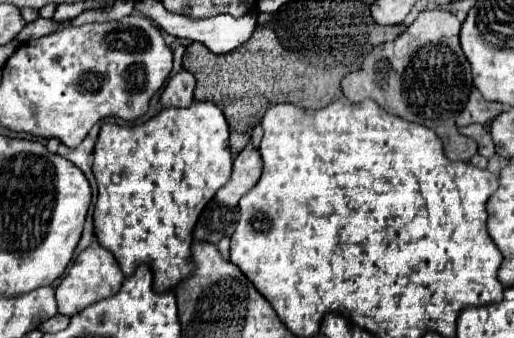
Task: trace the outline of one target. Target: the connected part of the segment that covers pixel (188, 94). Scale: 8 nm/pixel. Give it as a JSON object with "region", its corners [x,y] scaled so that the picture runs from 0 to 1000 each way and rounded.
{"region":[[[350,210],[346,222],[339,222],[323,263],[315,269],[311,305],[315,317],[370,317],[377,299],[377,257],[381,257],[381,234],[374,216],[366,210]]]}

